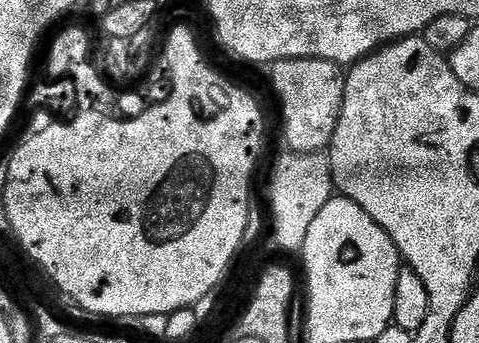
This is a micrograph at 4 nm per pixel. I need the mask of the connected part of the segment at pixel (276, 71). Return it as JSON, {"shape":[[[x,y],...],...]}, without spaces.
{"shape":[[[308,57],[275,61],[268,73],[273,80],[273,89],[281,100],[281,117],[285,120],[288,148],[295,153],[321,153],[328,150],[343,107],[346,74],[342,66]]]}

